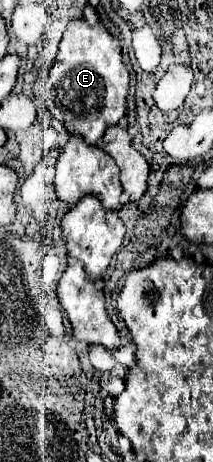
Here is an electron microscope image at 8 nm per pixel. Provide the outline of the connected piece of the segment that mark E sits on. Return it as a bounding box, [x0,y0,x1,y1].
[41,20,129,146]

